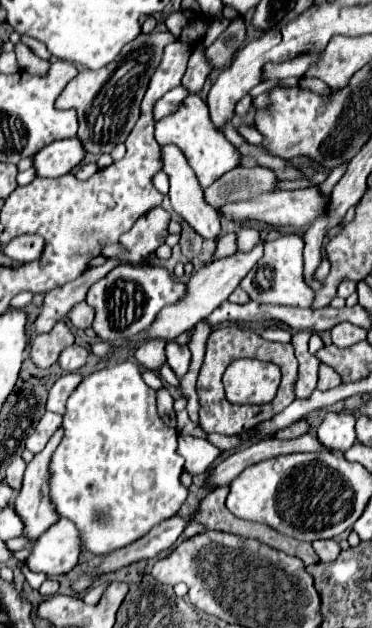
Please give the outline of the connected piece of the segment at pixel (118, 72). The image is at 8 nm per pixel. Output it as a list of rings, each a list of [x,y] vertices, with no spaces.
[[[152,31],[152,33],[140,33],[134,41],[130,41],[106,67],[98,71],[82,69],[60,93],[56,107],[70,109],[74,107],[78,111],[78,137],[84,143],[84,149],[88,153],[100,155],[110,153],[118,143],[124,143],[130,135],[134,123],[140,117],[140,101],[146,93],[146,87],[150,83],[150,75],[156,71],[158,63],[162,61],[162,49],[172,43],[176,37],[170,31]]]

